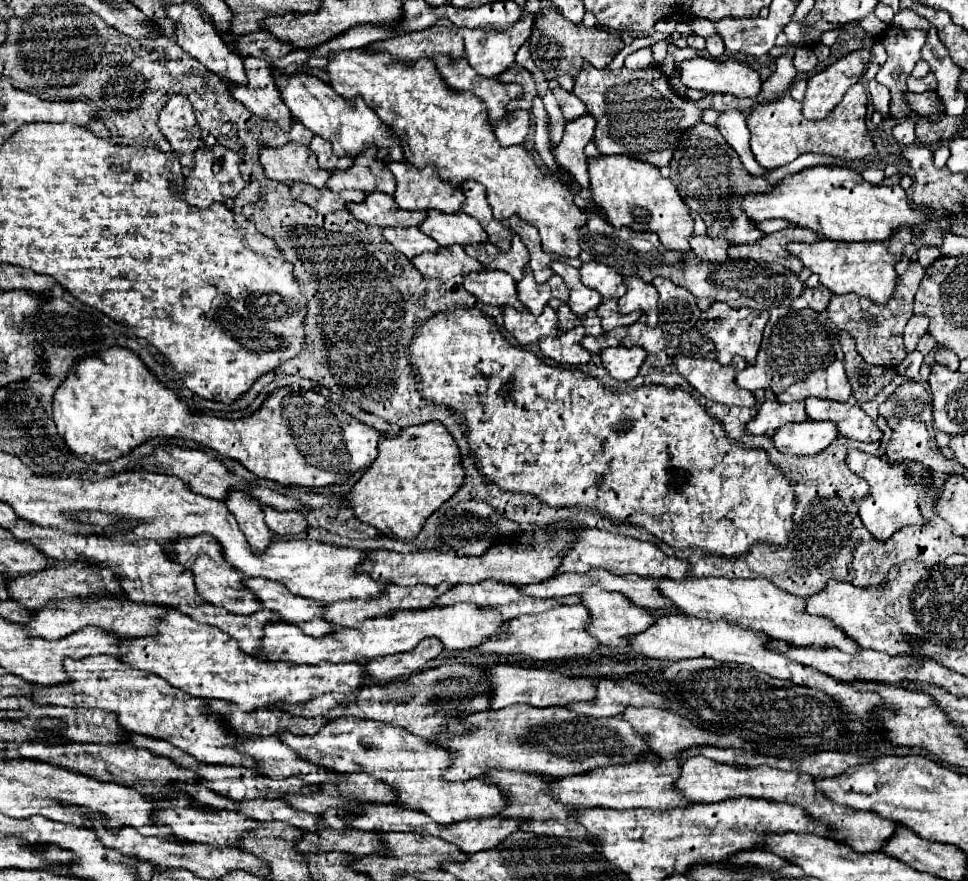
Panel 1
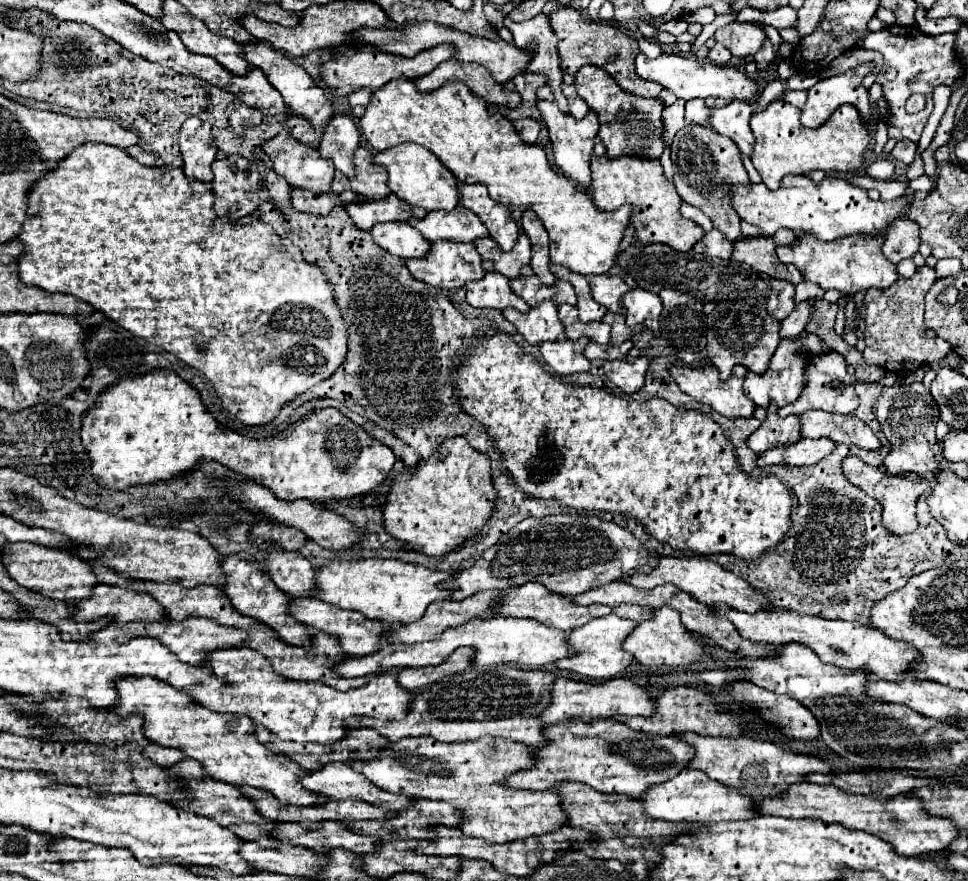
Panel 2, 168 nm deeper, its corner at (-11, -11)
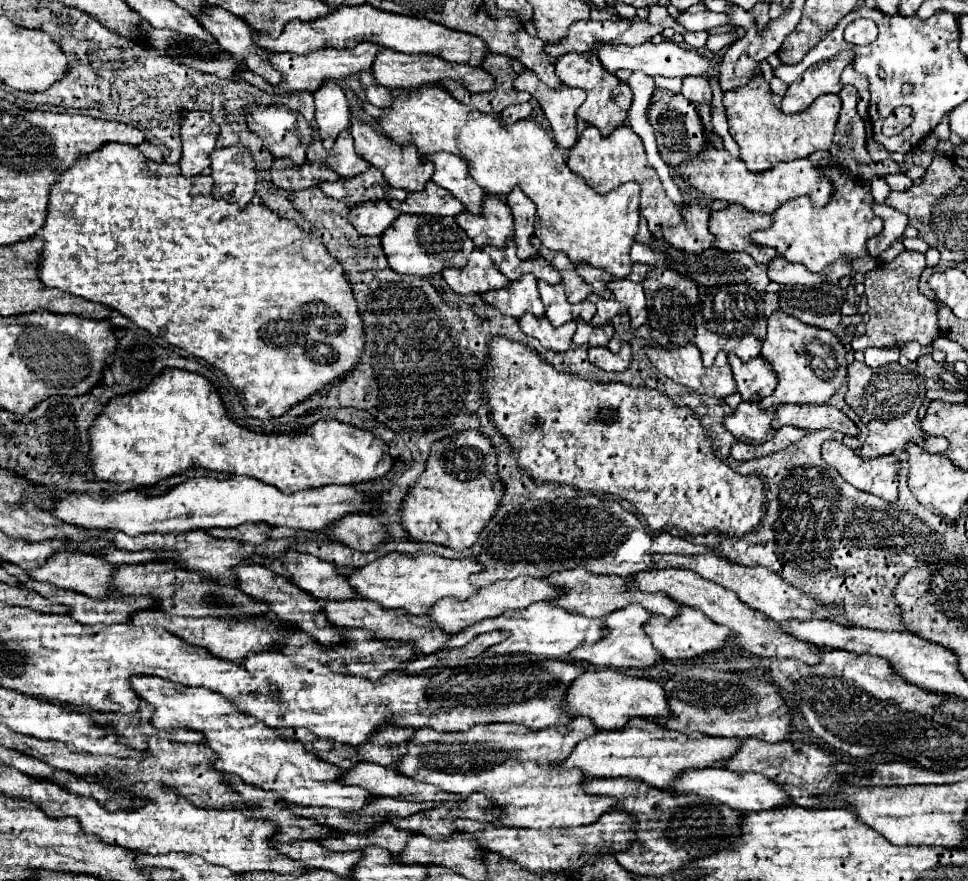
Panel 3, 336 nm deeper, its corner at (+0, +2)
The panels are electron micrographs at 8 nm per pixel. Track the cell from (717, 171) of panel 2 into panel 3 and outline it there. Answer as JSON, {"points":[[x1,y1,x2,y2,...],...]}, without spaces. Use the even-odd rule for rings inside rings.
{"points":[[655,90,649,106,649,122,655,128,657,146,661,154,701,154,711,144,723,148,723,140,715,132,707,132,701,124,701,116,693,102,685,100,681,94,669,94,665,90]]}

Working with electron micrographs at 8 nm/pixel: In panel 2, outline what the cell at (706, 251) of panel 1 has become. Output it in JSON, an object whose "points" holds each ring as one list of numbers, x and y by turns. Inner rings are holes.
{"points":[[712,229,708,231,698,243,696,243,696,249,704,255,710,255,710,257,720,257,724,261,730,259,732,255,732,243,718,231,718,229]]}

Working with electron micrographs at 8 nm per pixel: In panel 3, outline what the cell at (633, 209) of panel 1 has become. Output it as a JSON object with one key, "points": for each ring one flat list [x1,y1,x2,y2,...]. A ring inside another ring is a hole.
{"points":[[589,126,579,136,575,148,569,152,567,166,573,174,581,176,597,194,611,192,619,186,619,182,637,182,641,186,641,216,647,218,651,232,661,232,663,228,673,228,675,224,681,224,681,206,673,204,665,196,655,168,647,162,641,138,629,126,613,130,613,134,609,134,607,138,603,138,595,126]]}

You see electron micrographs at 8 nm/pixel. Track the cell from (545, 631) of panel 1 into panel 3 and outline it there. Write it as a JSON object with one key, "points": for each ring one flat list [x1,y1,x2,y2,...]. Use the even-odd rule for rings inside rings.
{"points":[[639,604,625,606,617,612,611,612,609,616,603,618,605,628,609,628,609,636,605,636,605,640,599,640,597,644,583,644,581,648,575,648,569,656,575,662,587,662,591,666,607,666,607,668,629,668,629,666,645,668,645,666,651,666,651,664,661,660,661,654,657,654,651,640,643,632,643,624,647,622,649,616,651,616,651,612,641,608]]}

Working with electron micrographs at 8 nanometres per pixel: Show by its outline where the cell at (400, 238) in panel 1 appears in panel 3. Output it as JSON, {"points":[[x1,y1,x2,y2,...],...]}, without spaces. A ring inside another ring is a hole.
{"points":[[387,200,381,202,365,202,357,208,351,208,349,222,355,226,355,230,363,236,383,236,385,228,397,220,399,212,389,208]]}

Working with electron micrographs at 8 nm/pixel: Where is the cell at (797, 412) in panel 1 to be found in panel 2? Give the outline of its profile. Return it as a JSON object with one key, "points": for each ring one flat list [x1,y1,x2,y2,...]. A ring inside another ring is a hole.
{"points":[[770,405,766,411,766,419,762,425,748,437,748,447,754,453,764,453,772,447,784,447,798,443,800,437,800,421,796,415,790,415,786,419,778,417,778,407]]}

